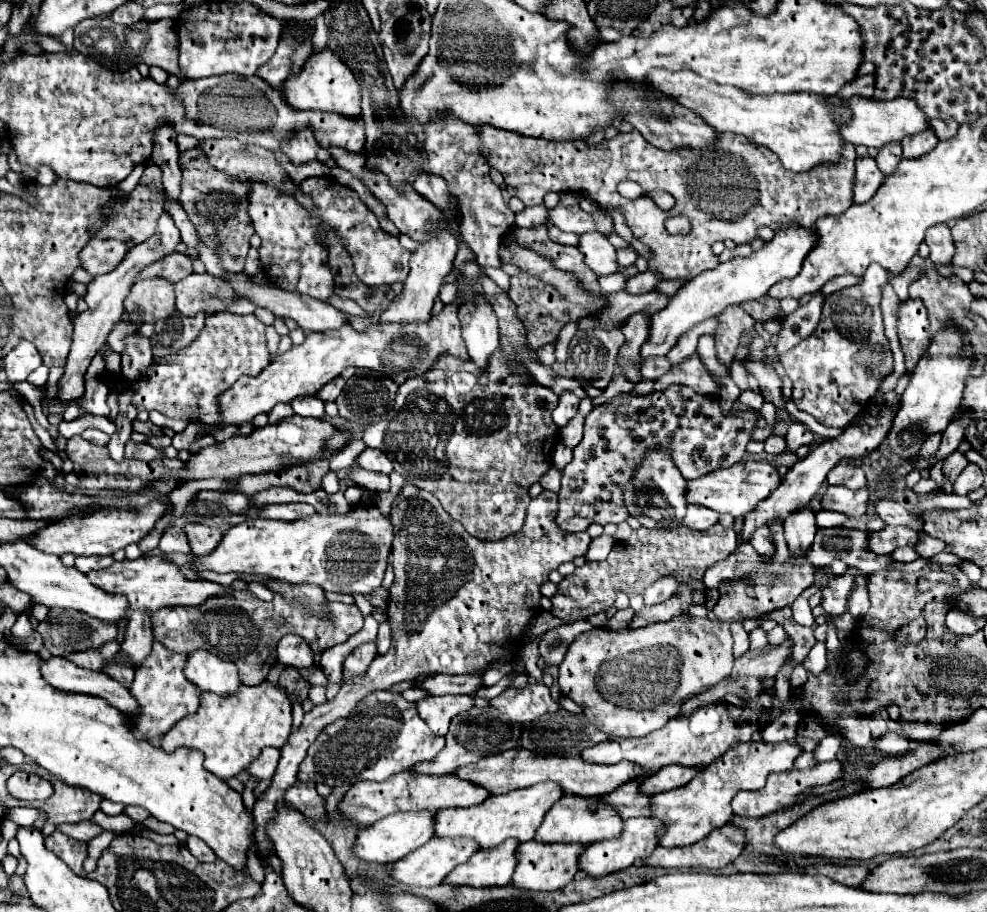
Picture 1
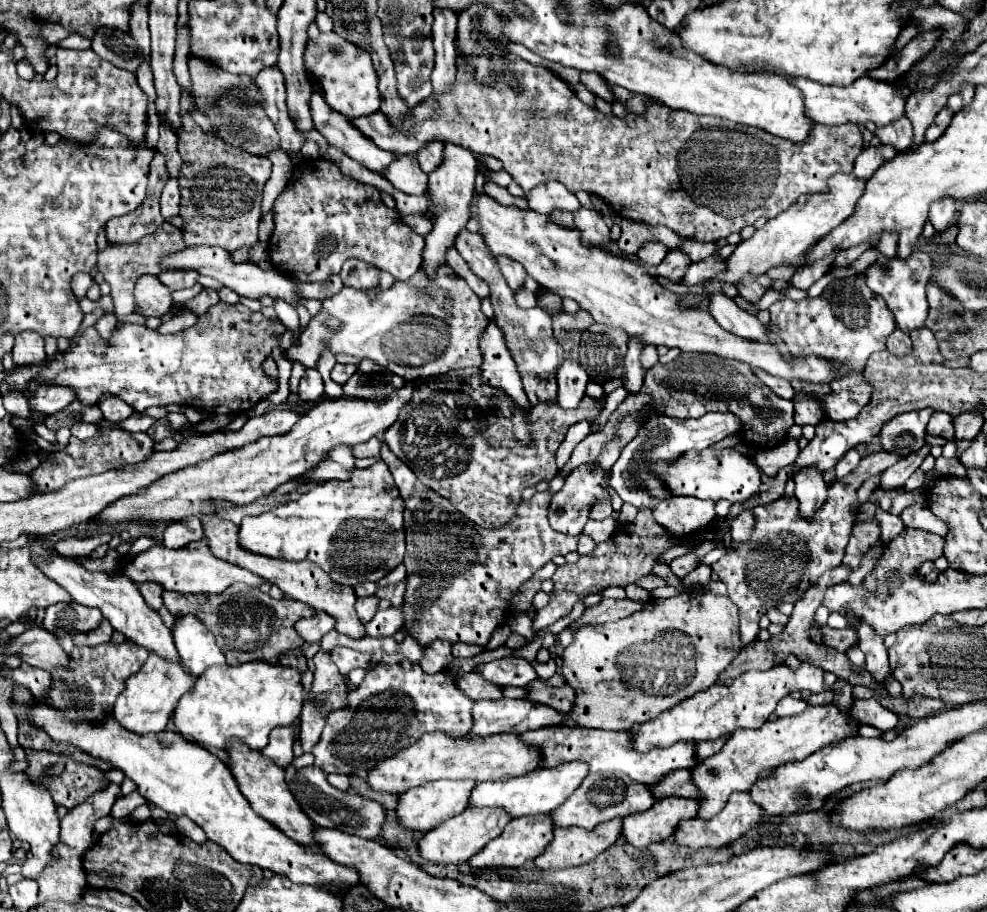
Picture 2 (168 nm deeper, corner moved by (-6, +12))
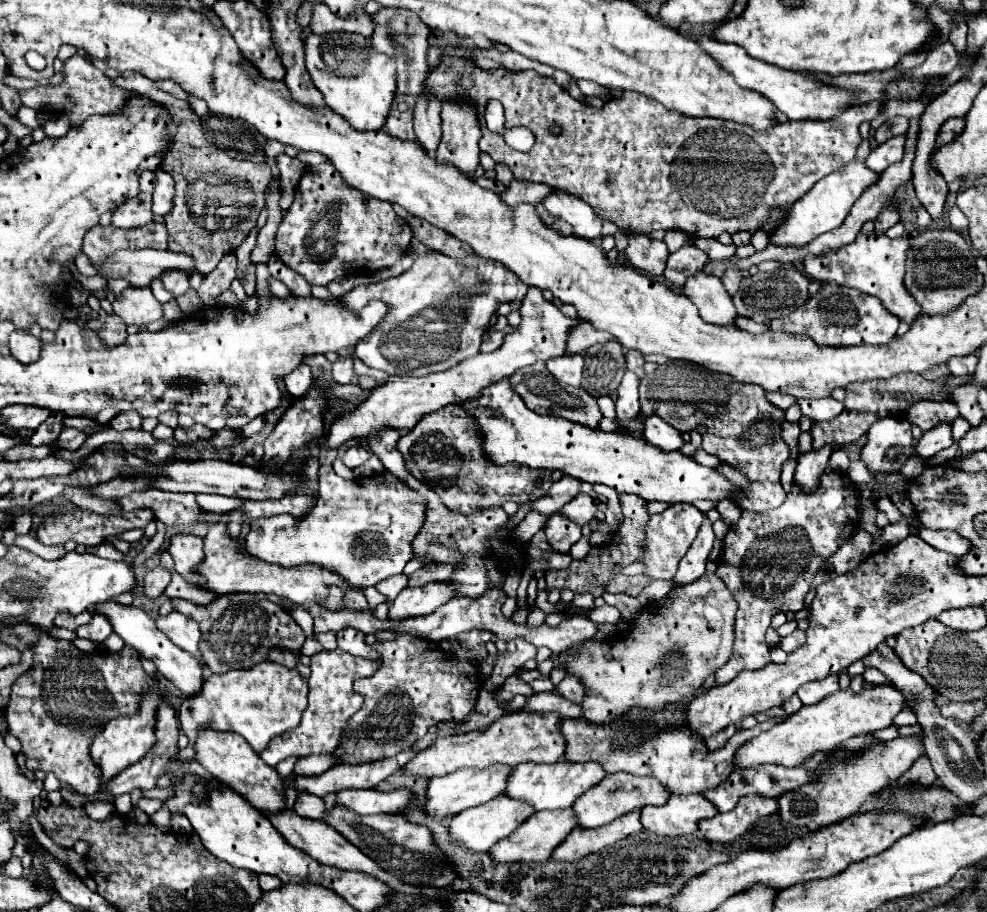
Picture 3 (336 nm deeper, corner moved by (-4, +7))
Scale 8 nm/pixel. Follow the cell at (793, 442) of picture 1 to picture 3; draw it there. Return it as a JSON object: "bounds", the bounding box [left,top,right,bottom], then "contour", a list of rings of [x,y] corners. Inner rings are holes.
{"bounds":[798,398,844,422],"contour":[[[822,398],[822,400],[798,400],[798,406],[802,410],[802,414],[814,422],[822,422],[822,420],[832,420],[836,418],[844,404],[834,400],[834,398]]]}

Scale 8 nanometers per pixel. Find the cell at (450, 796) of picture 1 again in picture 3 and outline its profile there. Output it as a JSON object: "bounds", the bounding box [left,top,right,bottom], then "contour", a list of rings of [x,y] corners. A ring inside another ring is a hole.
{"bounds":[404,712,566,776],"contour":[[[516,712],[516,714],[504,714],[500,720],[490,724],[484,730],[468,732],[468,734],[454,734],[436,738],[434,744],[430,744],[426,750],[418,752],[416,758],[412,758],[404,766],[406,776],[446,776],[460,768],[490,768],[496,764],[504,764],[508,768],[514,768],[524,762],[534,764],[552,764],[562,760],[566,742],[562,740],[562,734],[558,732],[560,718],[554,712]]]}

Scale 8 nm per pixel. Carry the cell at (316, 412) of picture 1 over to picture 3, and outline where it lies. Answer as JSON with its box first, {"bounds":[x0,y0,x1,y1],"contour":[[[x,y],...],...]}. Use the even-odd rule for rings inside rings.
{"bounds":[284,364,314,396],"contour":[[[300,364],[294,372],[290,372],[290,374],[284,378],[286,390],[288,390],[292,396],[304,396],[304,394],[310,390],[312,382],[314,382],[312,370],[310,370],[310,366],[306,366],[306,364]]]}

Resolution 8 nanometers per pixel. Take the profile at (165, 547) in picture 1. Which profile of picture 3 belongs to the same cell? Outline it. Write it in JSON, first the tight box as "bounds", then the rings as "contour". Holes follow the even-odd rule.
{"bounds":[168,534,202,584],"contour":[[[174,534],[170,538],[170,546],[168,552],[172,554],[174,562],[176,562],[176,570],[190,582],[194,584],[194,576],[190,576],[190,568],[194,568],[194,564],[202,562],[202,538],[200,536],[192,536],[192,534]]]}

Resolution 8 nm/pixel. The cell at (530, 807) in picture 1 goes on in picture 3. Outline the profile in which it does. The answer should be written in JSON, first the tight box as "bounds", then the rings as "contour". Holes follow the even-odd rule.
{"bounds":[504,762,606,812],"contour":[[[554,762],[554,764],[518,764],[514,772],[506,780],[504,796],[512,800],[526,802],[536,812],[540,810],[560,810],[570,808],[574,800],[586,792],[590,786],[598,784],[606,776],[604,768],[600,764],[566,764],[566,762]]]}

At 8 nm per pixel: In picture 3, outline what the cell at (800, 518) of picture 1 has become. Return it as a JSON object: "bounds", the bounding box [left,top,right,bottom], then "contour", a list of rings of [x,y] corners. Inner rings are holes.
{"bounds":[794,446,832,496],"contour":[[[826,446],[826,448],[822,448],[822,452],[808,452],[808,454],[798,458],[794,484],[800,488],[802,494],[810,496],[810,492],[814,494],[820,488],[818,486],[820,484],[820,476],[826,470],[830,454],[832,454],[832,448]]]}

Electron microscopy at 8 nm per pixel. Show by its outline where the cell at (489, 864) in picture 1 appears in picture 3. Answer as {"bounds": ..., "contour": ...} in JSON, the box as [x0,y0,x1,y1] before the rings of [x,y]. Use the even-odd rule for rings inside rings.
{"bounds":[490,808,576,864],"contour":[[[564,808],[558,812],[534,812],[526,822],[522,822],[510,836],[506,836],[502,842],[494,844],[490,848],[490,858],[494,864],[514,864],[514,862],[546,862],[552,854],[552,850],[570,834],[570,830],[576,826],[574,810]]]}

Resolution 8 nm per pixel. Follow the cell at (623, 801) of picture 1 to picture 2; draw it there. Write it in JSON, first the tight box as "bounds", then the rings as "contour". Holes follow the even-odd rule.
{"bounds":[652,769,696,799],"contour":[[[688,769],[672,771],[658,785],[652,785],[652,791],[656,799],[668,797],[668,795],[682,795],[682,797],[696,799],[696,783],[692,783],[692,771]]]}

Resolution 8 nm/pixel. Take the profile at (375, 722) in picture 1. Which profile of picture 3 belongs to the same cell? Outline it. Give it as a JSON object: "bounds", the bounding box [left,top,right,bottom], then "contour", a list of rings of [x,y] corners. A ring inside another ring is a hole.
{"bounds":[332,630,492,764],"contour":[[[470,630],[462,636],[440,640],[438,644],[430,644],[428,640],[410,634],[400,634],[392,642],[378,642],[376,650],[380,652],[382,664],[378,672],[374,672],[368,680],[356,682],[356,692],[362,692],[364,706],[344,726],[340,746],[332,752],[332,756],[336,756],[340,764],[364,764],[364,762],[390,758],[412,748],[432,726],[438,726],[442,722],[458,722],[458,724],[464,722],[466,716],[474,710],[480,692],[480,676],[476,666],[486,658],[488,654],[486,642],[490,638],[492,632]]]}

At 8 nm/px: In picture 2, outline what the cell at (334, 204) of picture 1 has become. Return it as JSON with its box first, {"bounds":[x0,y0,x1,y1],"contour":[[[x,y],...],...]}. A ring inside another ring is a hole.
{"bounds":[268,159,424,283],"contour":[[[318,159],[314,163],[294,167],[292,175],[294,177],[288,181],[286,189],[278,195],[274,203],[276,229],[268,241],[270,259],[278,271],[304,283],[326,281],[330,275],[340,273],[342,263],[351,257],[374,265],[376,269],[392,273],[398,281],[406,281],[418,271],[424,239],[400,219],[398,211],[388,209],[382,203],[380,191],[376,187],[342,175],[340,169],[328,159]]]}

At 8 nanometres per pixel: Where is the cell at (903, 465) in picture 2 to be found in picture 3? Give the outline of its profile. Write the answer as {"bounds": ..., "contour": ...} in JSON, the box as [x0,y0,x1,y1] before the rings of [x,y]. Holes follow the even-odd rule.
{"bounds":[916,424,952,460],"contour":[[[938,424],[938,428],[932,428],[930,432],[924,432],[924,436],[918,440],[916,456],[922,458],[922,460],[928,460],[938,450],[944,450],[948,446],[952,446],[950,424]]]}

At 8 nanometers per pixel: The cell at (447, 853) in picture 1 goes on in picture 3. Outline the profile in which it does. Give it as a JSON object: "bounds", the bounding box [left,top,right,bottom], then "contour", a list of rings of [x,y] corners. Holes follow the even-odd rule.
{"bounds":[448,796,532,854],"contour":[[[498,796],[486,804],[474,806],[470,810],[464,810],[458,816],[454,816],[448,824],[450,840],[454,844],[460,844],[466,850],[482,854],[482,852],[488,852],[498,840],[502,840],[504,836],[514,832],[530,814],[532,812],[530,812],[530,808],[526,808],[526,804],[518,804],[516,800],[510,800],[506,796]]]}

